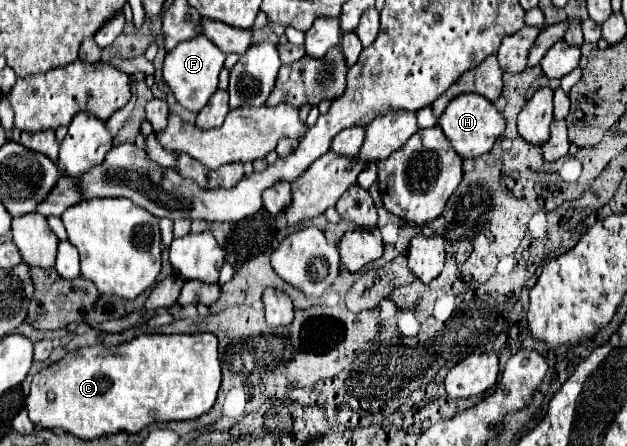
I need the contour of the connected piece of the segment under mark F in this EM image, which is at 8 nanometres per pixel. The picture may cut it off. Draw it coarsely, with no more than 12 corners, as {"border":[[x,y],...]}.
{"border":[[204,35],[166,53],[164,81],[198,113],[226,55]]}

